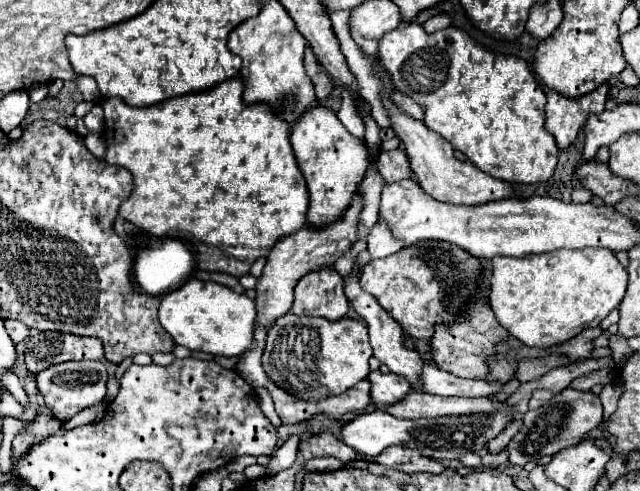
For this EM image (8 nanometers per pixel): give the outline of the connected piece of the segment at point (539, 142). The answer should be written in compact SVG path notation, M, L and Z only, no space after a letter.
M417 21L401 25L383 35L377 59L391 73L397 91L411 97L425 109L423 123L445 137L453 149L463 151L469 161L487 175L509 183L537 183L547 181L553 175L559 149L555 139L543 127L547 99L523 59L489 51L465 29L447 27L443 31L427 33Z

